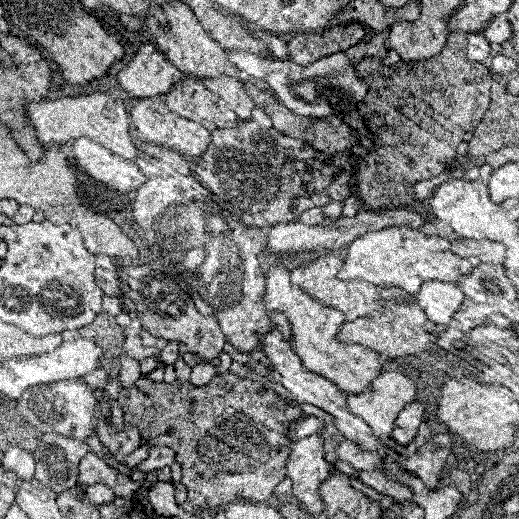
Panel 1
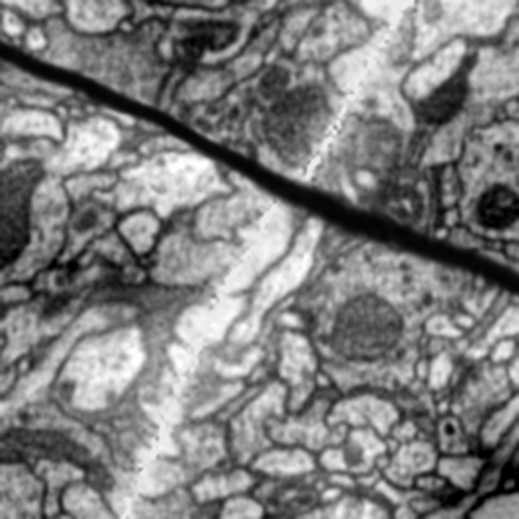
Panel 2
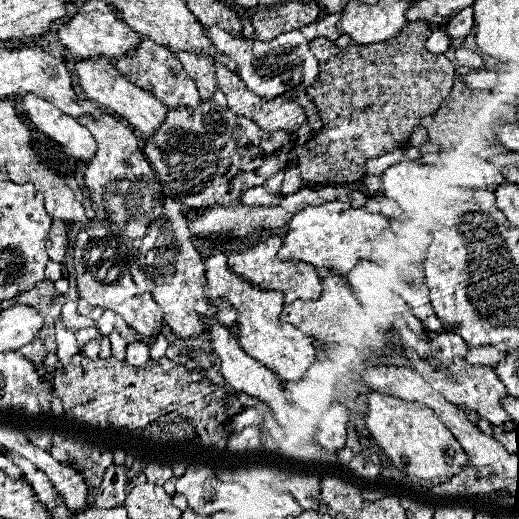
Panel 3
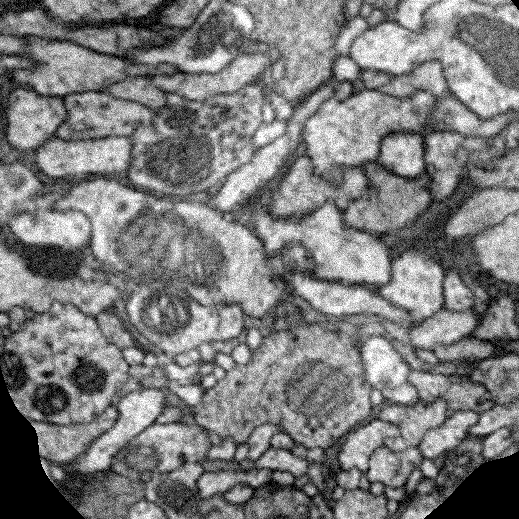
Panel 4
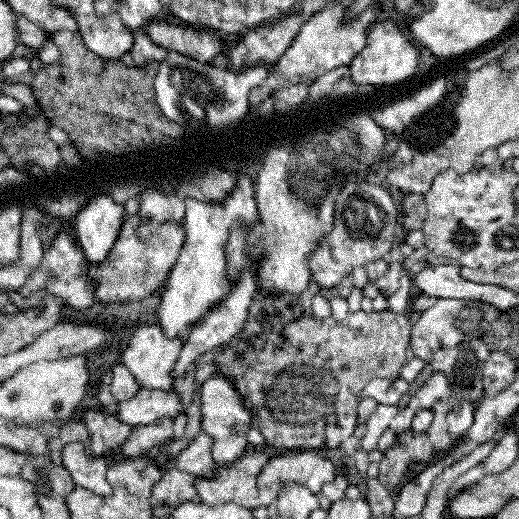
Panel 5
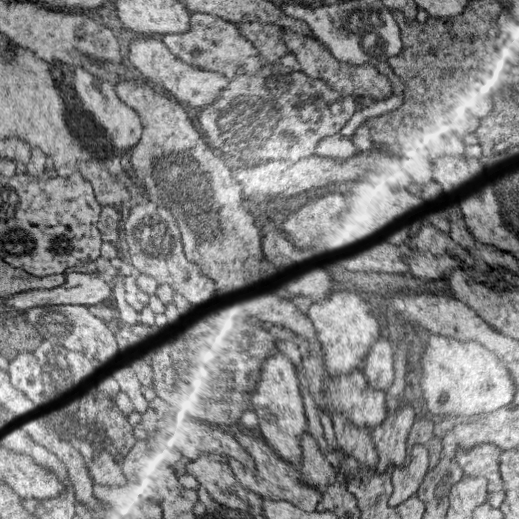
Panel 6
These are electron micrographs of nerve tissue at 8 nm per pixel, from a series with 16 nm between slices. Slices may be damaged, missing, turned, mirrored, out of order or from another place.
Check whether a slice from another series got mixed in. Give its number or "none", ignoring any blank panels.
none

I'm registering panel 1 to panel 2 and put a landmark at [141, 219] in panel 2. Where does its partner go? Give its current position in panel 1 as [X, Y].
[436, 291]

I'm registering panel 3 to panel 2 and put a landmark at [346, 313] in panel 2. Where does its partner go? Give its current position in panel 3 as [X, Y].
[188, 428]

